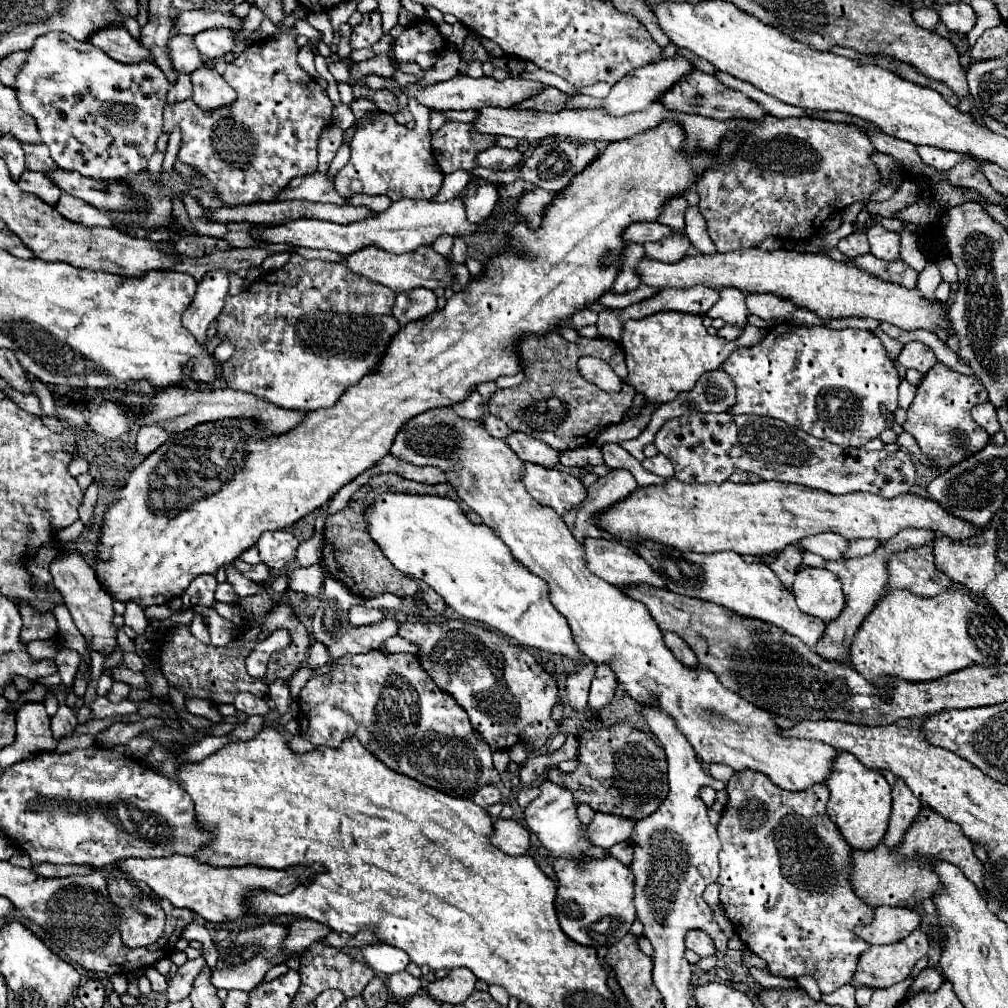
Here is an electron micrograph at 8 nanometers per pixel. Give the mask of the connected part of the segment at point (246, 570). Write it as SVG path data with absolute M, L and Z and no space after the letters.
M238 558L234 566L236 566L246 578L250 578L250 580L254 580L254 582L266 582L266 580L270 578L270 570L268 570L268 566L264 566L264 564L250 566L250 564L246 564L246 562L242 562L242 560Z

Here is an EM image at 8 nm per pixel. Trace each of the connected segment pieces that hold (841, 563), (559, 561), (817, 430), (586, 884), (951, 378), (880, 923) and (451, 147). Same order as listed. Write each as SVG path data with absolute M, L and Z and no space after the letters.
M902 530L900 534L896 534L896 538L890 538L886 544L878 546L874 554L870 556L862 556L862 558L852 558L852 560L838 560L838 562L826 562L828 570L832 570L834 574L840 576L842 586L844 586L844 596L846 596L846 608L842 610L842 614L834 620L828 622L824 634L820 636L818 644L816 644L816 654L820 654L822 658L826 658L828 662L840 662L840 664L850 664L850 644L854 640L854 634L858 632L858 628L862 626L866 614L874 608L876 600L880 598L886 580L888 580L888 572L886 572L886 560L890 552L904 552L910 546L918 546L924 542L934 540L934 532L928 530Z
M446 408L418 414L408 420L408 428L406 426L400 428L400 434L396 434L390 454L404 462L412 462L414 466L438 466L446 474L448 482L456 488L458 496L478 516L482 516L484 524L490 526L490 530L510 548L514 560L548 584L550 602L568 620L572 638L578 644L580 652L596 664L608 662L616 672L624 690L636 702L656 704L662 710L666 710L676 720L678 728L684 732L684 736L688 738L688 742L692 744L692 748L696 750L702 762L706 764L722 762L734 768L736 772L742 772L742 770L762 772L776 786L788 792L808 790L810 786L824 784L828 780L834 760L838 756L838 750L818 740L800 740L800 738L788 740L780 736L778 734L780 728L776 726L774 716L770 712L758 710L750 702L744 702L738 694L724 690L724 686L716 682L716 676L710 670L704 670L704 668L688 670L686 666L680 666L676 656L666 648L662 640L662 632L656 626L656 622L652 622L652 616L648 614L646 606L628 598L620 588L594 576L586 568L582 544L576 538L572 538L562 516L558 516L552 508L540 506L524 488L522 484L524 462L520 462L520 458L504 440L490 436L480 420L462 420L460 416L456 416Z
M778 324L770 328L768 336L752 348L736 348L722 370L732 374L738 388L736 406L732 414L762 414L788 422L806 434L828 440L832 444L862 448L868 440L880 436L882 430L890 428L888 416L894 416L898 408L898 386L900 376L890 360L880 338L866 330L828 330L822 326L790 326Z
M612 856L584 858L584 862L558 858L554 862L558 892L554 908L564 934L584 946L600 948L618 944L636 920L634 908L634 874L628 866Z
M936 364L922 378L916 390L916 398L908 408L904 430L916 438L922 454L938 462L938 472L946 472L950 466L962 462L962 458L982 450L988 444L988 432L982 426L978 426L970 416L972 406L986 401L988 392L984 390L978 378L948 370L948 366L944 364Z
M876 908L872 924L858 926L856 934L862 940L866 940L868 944L890 944L890 942L898 942L898 940L904 940L906 936L910 936L920 926L920 922L922 922L922 916L908 908Z
M446 120L432 132L432 152L442 170L464 170L472 174L476 156L496 144L496 136L480 134L472 124Z

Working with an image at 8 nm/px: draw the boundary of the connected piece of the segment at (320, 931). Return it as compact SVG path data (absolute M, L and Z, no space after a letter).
M302 918L290 924L290 934L284 940L284 948L286 952L302 952L306 950L310 944L318 942L322 936L326 936L330 932L328 926L314 922L310 918Z

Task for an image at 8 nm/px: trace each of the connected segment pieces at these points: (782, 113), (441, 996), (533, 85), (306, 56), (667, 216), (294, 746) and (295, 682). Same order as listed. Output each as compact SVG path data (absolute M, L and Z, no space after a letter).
M718 72L718 74L716 74L716 78L718 78L720 82L724 82L724 84L728 84L730 88L744 92L746 96L750 96L752 100L756 100L758 104L762 104L769 114L776 117L800 117L804 114L804 112L807 112L807 109L796 108L796 106L784 104L784 102L780 102L778 98L774 98L774 96L768 96L768 94L764 94L762 90L758 90L756 86L752 86L752 84L748 84L748 82L742 82L742 80L738 80L738 78L730 76L730 74Z
M456 968L450 970L448 976L434 980L428 986L428 992L438 1002L460 1004L474 992L474 984L476 984L476 976L468 968Z
M454 76L452 80L438 82L434 86L418 86L412 84L404 92L408 98L416 98L420 104L428 106L430 110L482 110L486 106L498 106L498 108L512 108L528 98L534 98L544 92L544 84L538 80L526 80L526 78L504 78L504 80L494 80L492 76L482 76L478 80L468 78L468 76Z
M304 46L304 48L298 52L298 62L300 62L300 66L302 66L310 76L316 76L316 70L314 70L314 52L312 52L308 46Z
M682 196L670 198L664 204L664 208L658 216L658 222L670 226L672 230L682 230L684 228L684 210L686 210L686 206L688 206L688 202Z
M299 734L294 735L288 745L295 753L300 754L314 750L314 746L308 740L302 738Z
M308 667L301 668L291 678L291 684L289 681L290 695L293 701L297 701L302 688L311 676L314 675L314 671Z

